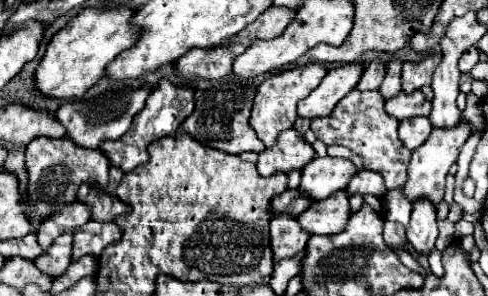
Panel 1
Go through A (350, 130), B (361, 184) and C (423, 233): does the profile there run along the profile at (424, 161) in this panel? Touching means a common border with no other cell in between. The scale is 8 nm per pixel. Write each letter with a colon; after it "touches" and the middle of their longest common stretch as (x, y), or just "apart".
A: touches (407, 169)
B: apart
C: touches (426, 199)

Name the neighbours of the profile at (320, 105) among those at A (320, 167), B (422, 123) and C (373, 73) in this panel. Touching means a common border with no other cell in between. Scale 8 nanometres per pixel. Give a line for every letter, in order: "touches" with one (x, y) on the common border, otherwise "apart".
A: apart
B: apart
C: touches (360, 76)

